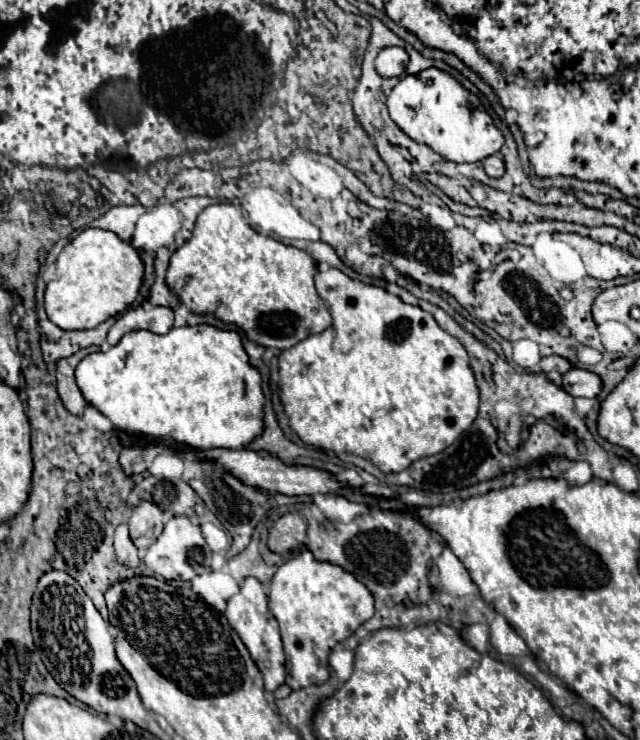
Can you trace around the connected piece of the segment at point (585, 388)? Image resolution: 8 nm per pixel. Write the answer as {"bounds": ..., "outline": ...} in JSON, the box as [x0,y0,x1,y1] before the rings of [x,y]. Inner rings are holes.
{"bounds":[562,367,602,397],"outline":[[[574,367],[562,375],[562,389],[572,397],[596,397],[602,389],[602,381],[596,373]]]}

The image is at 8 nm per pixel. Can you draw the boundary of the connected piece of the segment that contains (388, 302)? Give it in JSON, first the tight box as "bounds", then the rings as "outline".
{"bounds":[278,263,478,473],"outline":[[[324,263],[316,269],[314,285],[332,315],[332,327],[278,357],[280,401],[292,431],[306,445],[370,459],[382,473],[400,473],[416,459],[452,445],[478,415],[478,387],[460,341],[440,329],[436,319],[420,307],[406,305],[386,289],[354,281]]]}

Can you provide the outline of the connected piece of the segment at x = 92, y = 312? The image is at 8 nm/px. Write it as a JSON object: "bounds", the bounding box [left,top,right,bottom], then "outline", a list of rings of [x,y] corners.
{"bounds":[44,229,144,329],"outline":[[[84,229],[56,259],[56,277],[46,285],[44,307],[60,329],[94,329],[108,317],[122,313],[136,297],[144,277],[140,253],[112,231]]]}

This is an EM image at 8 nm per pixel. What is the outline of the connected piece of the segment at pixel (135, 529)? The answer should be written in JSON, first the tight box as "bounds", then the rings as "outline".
{"bounds":[128,501,162,549],"outline":[[[142,501],[132,511],[132,517],[128,519],[128,527],[130,527],[132,543],[138,549],[146,549],[162,533],[162,511],[154,503]]]}

